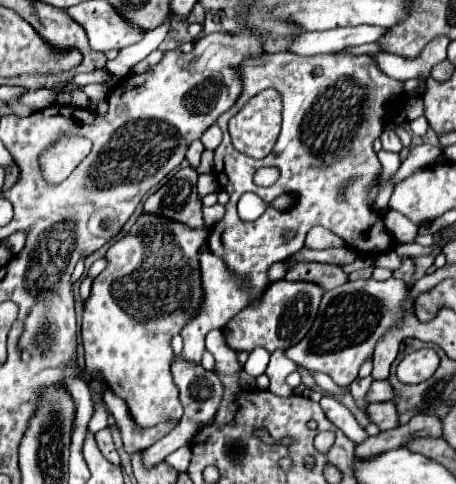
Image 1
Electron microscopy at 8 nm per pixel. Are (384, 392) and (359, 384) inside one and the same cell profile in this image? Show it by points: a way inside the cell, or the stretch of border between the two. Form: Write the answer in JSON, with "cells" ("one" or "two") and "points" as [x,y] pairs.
{"cells":"two","points":[[369,404],[366,398],[368,391],[370,390],[371,384],[373,383],[373,380]]}

